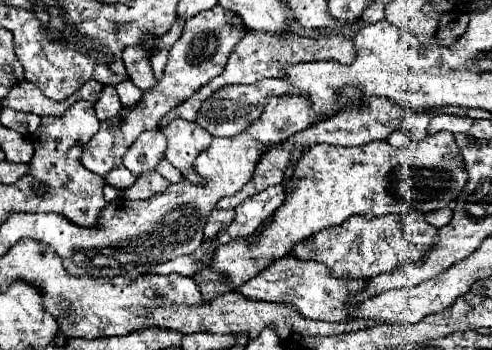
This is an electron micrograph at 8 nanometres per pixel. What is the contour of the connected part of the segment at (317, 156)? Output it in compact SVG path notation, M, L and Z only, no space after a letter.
M438 132L434 136L426 136L420 142L410 142L404 148L388 146L384 140L376 140L376 142L368 142L368 144L352 146L352 148L326 146L326 144L312 146L298 162L294 176L284 184L286 200L274 212L272 224L264 226L260 240L256 244L248 244L246 240L232 240L228 244L220 246L216 250L212 268L216 272L222 272L228 280L224 284L218 284L218 282L216 284L214 282L200 284L200 292L208 298L214 298L218 294L234 290L236 286L246 282L246 278L254 278L254 274L258 274L258 270L264 270L264 266L268 266L272 260L290 254L290 248L296 242L310 238L314 232L318 232L322 228L344 222L348 216L360 214L366 218L376 218L376 216L390 214L390 212L406 214L410 210L418 210L418 212L426 214L432 210L440 210L460 196L466 182L468 182L468 174L462 166L462 154L456 146L456 138L452 132Z

